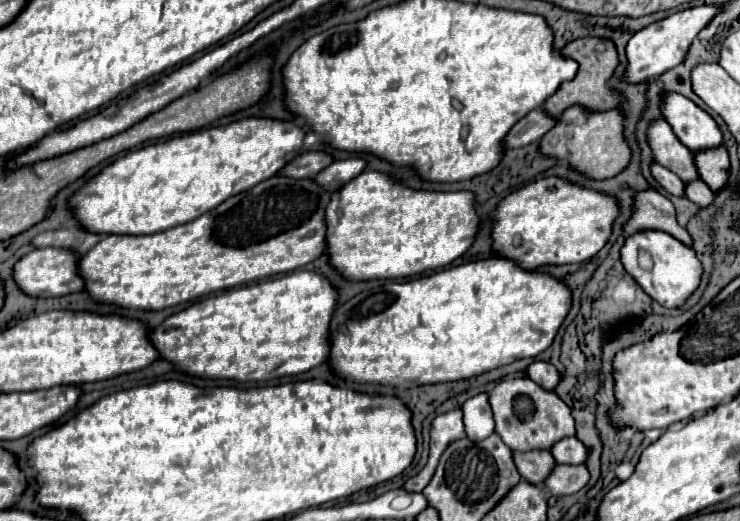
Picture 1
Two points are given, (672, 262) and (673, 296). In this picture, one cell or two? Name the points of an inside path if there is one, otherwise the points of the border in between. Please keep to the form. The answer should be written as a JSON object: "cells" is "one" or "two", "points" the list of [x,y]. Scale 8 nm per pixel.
{"cells":"one","points":[[666,285]]}

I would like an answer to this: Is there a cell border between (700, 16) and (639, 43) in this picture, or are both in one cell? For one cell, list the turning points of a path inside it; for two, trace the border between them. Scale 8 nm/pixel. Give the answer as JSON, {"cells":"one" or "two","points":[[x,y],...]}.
{"cells":"one","points":[[669,33]]}

